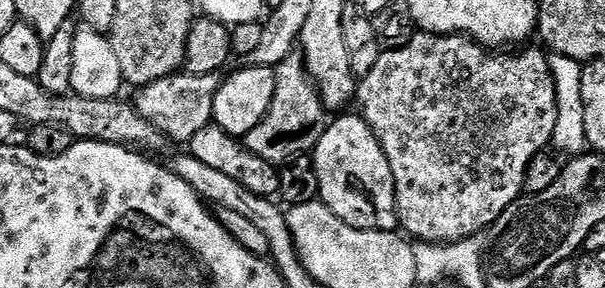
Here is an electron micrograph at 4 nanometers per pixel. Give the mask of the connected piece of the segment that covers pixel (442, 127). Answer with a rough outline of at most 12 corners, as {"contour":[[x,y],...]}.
{"contour":[[417,31],[355,105],[414,242],[484,234],[550,148],[546,50]]}

